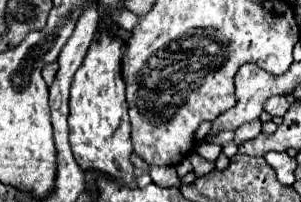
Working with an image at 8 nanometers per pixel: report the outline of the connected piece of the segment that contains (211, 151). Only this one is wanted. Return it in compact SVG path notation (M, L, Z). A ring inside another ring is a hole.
M202 141L202 143L196 145L196 151L198 151L198 155L204 157L206 161L212 161L212 163L214 163L214 161L218 159L218 155L222 153L222 147L216 145L216 143L206 143L206 141Z

